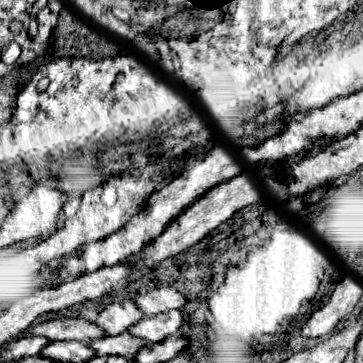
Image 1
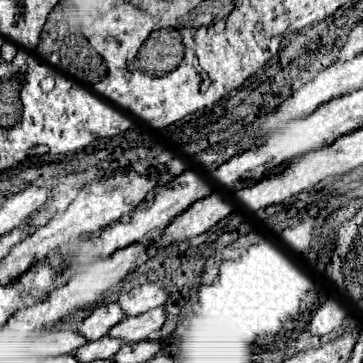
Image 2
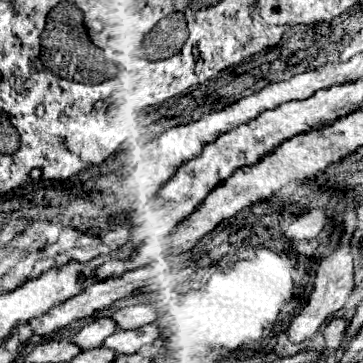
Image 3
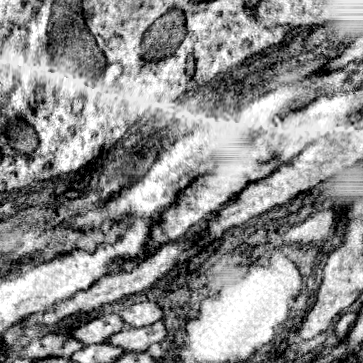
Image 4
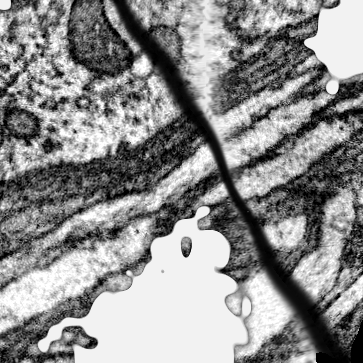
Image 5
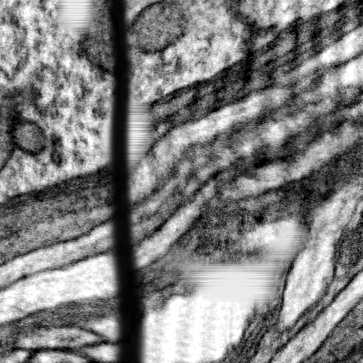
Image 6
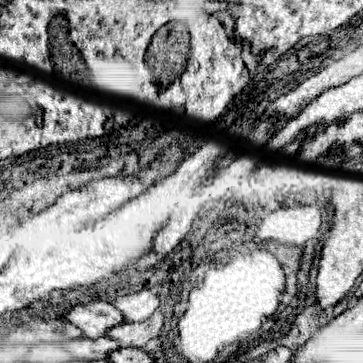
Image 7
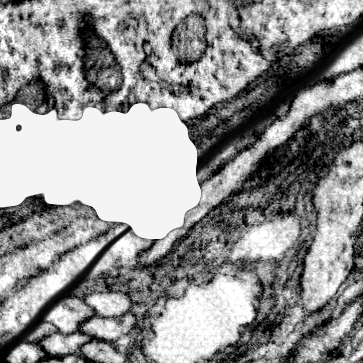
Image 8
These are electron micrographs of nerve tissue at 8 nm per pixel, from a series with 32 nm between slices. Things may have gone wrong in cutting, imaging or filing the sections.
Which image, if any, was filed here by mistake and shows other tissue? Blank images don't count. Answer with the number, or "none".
none

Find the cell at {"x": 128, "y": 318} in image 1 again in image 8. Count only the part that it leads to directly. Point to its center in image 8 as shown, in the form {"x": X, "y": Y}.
{"x": 65, "y": 315}

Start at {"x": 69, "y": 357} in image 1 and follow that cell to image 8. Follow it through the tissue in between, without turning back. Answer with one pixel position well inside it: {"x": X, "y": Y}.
{"x": 23, "y": 354}

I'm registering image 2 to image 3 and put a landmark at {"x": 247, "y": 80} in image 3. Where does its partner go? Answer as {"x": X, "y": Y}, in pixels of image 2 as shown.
{"x": 253, "y": 102}

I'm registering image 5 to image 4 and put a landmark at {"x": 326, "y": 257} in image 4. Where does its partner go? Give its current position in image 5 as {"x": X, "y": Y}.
{"x": 296, "y": 263}

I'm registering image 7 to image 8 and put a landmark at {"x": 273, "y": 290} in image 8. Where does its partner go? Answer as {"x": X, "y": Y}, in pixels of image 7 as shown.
{"x": 293, "y": 279}

